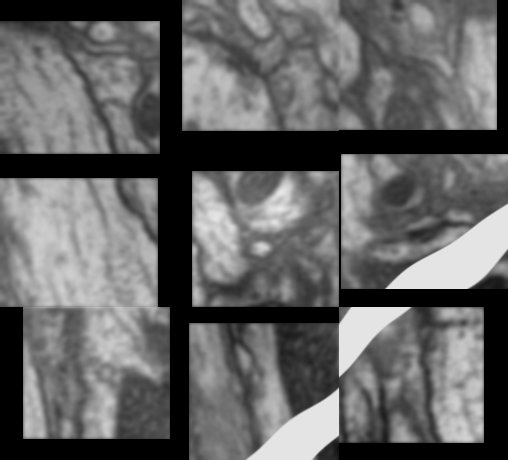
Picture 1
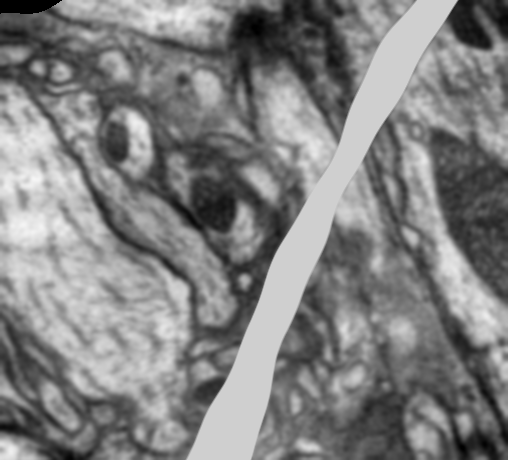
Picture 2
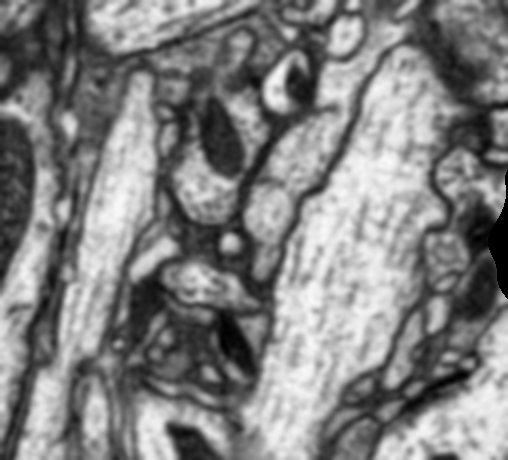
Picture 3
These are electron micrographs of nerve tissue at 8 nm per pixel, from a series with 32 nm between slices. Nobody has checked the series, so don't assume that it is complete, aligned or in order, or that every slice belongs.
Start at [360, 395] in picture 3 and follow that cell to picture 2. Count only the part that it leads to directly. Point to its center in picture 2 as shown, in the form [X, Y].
[104, 416]

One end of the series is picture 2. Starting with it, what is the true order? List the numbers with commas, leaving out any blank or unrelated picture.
2, 1, 3

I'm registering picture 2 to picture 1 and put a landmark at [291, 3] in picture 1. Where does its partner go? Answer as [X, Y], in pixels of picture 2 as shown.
[100, 392]

